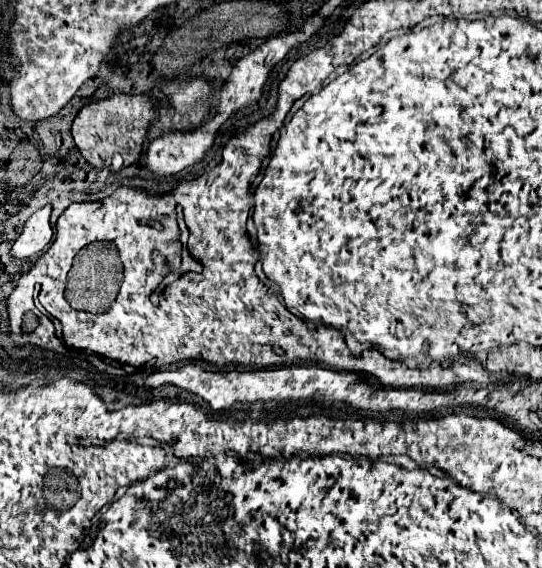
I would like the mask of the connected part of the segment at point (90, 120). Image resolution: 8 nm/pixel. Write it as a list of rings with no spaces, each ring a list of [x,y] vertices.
[[[115,94],[111,98],[83,106],[73,120],[71,134],[81,156],[95,170],[99,170],[99,166],[109,166],[115,154],[121,154],[125,166],[131,166],[141,156],[141,144],[147,136],[147,124],[153,118],[155,118],[155,100],[151,100],[149,96]]]

